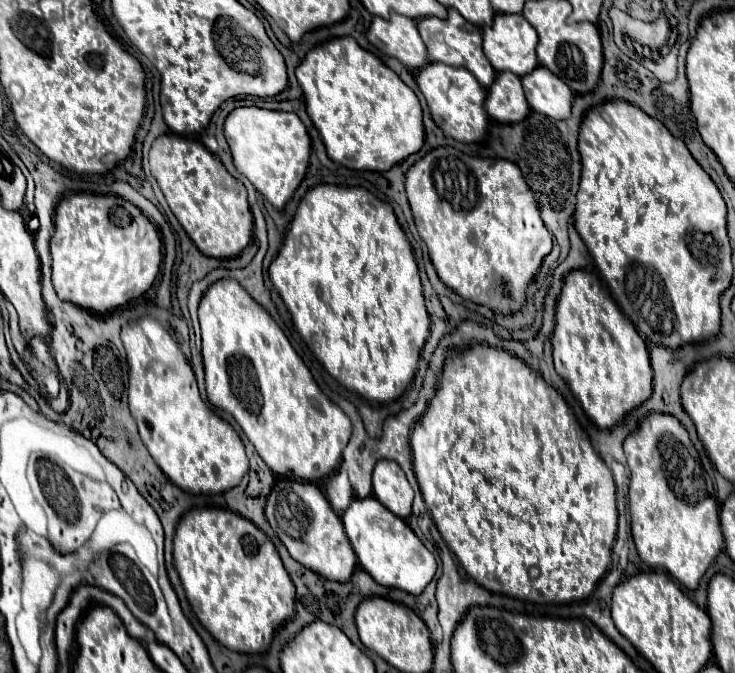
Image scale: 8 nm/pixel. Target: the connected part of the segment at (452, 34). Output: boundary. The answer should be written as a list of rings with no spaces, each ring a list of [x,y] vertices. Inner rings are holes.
[[[449,9],[447,19],[439,19],[439,17],[419,19],[417,29],[419,29],[419,35],[421,35],[425,47],[427,47],[429,61],[441,61],[441,63],[447,63],[451,67],[469,69],[485,89],[495,81],[495,69],[487,61],[487,57],[481,49],[481,43],[483,43],[481,41],[481,29],[471,25],[469,21],[465,21],[455,9]]]

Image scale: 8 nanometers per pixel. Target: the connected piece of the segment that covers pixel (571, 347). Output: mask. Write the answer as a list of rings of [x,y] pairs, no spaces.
[[[573,269],[565,277],[551,343],[557,373],[569,383],[573,395],[599,429],[615,427],[625,413],[639,407],[651,395],[647,345],[597,275]]]

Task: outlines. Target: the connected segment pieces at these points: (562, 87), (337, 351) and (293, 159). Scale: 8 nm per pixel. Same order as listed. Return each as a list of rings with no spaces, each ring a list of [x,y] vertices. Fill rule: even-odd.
[[[535,67],[531,73],[521,77],[527,103],[533,111],[545,113],[551,119],[567,119],[571,117],[573,91],[549,69]]]
[[[319,183],[317,187],[309,189],[307,195],[301,199],[297,213],[291,221],[291,227],[285,235],[283,247],[269,267],[269,277],[271,277],[273,287],[277,289],[277,293],[281,295],[281,299],[287,305],[287,309],[293,317],[295,329],[299,331],[303,341],[307,341],[307,345],[311,347],[311,351],[323,363],[323,367],[329,371],[331,377],[335,377],[341,385],[345,385],[351,391],[357,391],[361,397],[365,397],[369,401],[387,403],[387,401],[395,401],[403,395],[403,391],[409,387],[409,383],[415,377],[417,361],[419,361],[423,343],[429,335],[429,315],[427,315],[425,303],[423,303],[421,277],[419,277],[419,269],[417,269],[417,263],[413,257],[413,249],[395,217],[391,205],[383,203],[381,199],[377,199],[373,193],[369,193],[363,187],[337,187],[337,185],[329,185],[329,183]]]
[[[237,107],[225,119],[225,139],[229,143],[235,169],[245,175],[277,211],[281,211],[297,191],[309,165],[311,139],[301,119],[295,113]]]

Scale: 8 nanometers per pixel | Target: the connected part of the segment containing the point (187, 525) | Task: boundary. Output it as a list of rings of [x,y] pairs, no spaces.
[[[217,507],[187,511],[177,525],[173,555],[193,613],[227,649],[263,653],[273,631],[293,617],[293,583],[275,545],[239,513]]]

